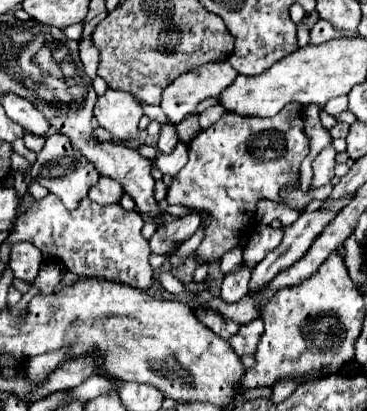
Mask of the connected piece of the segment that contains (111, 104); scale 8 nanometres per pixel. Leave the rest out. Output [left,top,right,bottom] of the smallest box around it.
[95,90,143,140]

